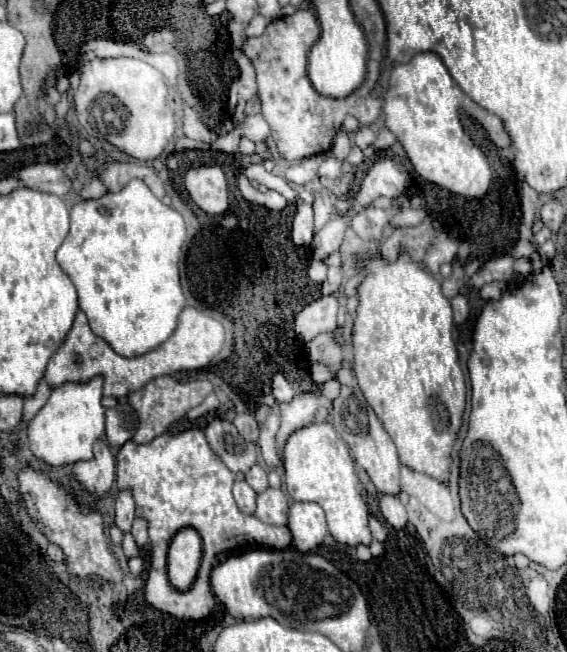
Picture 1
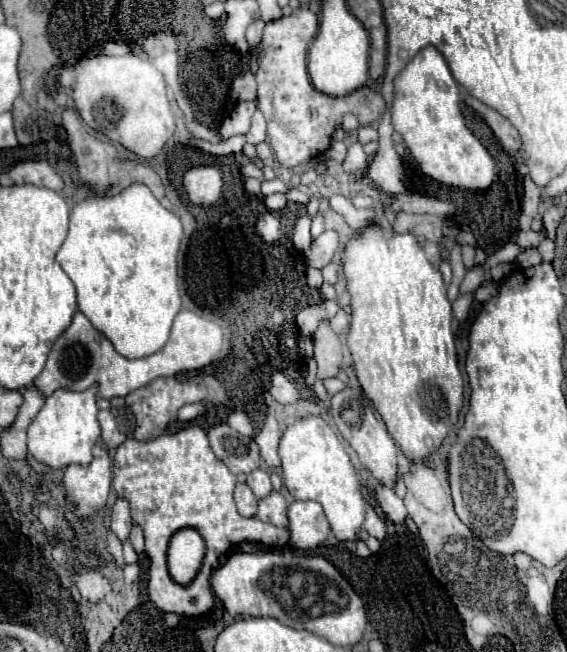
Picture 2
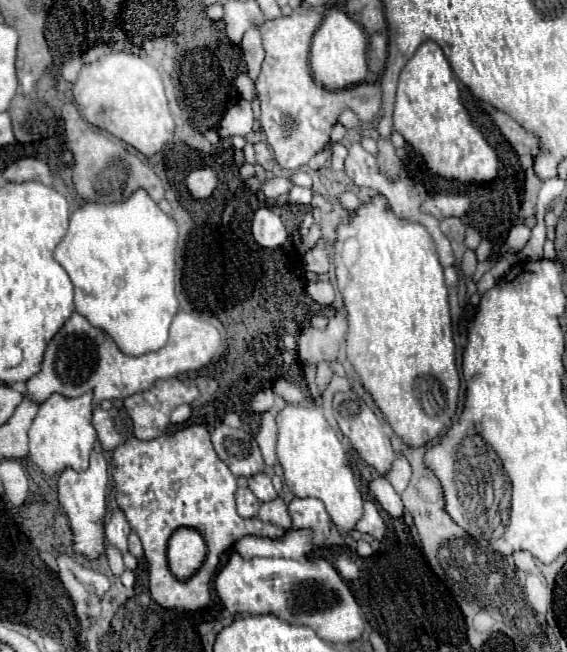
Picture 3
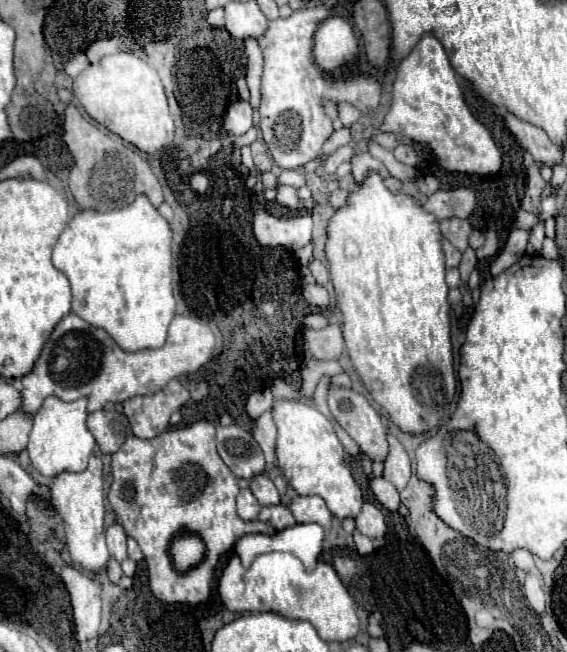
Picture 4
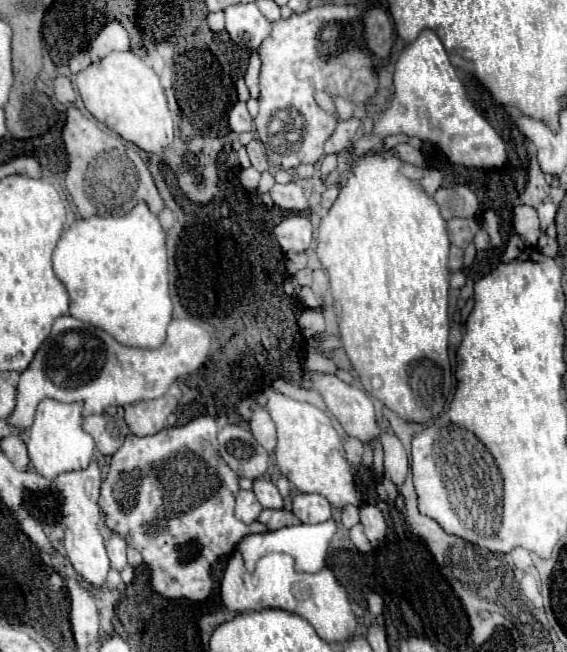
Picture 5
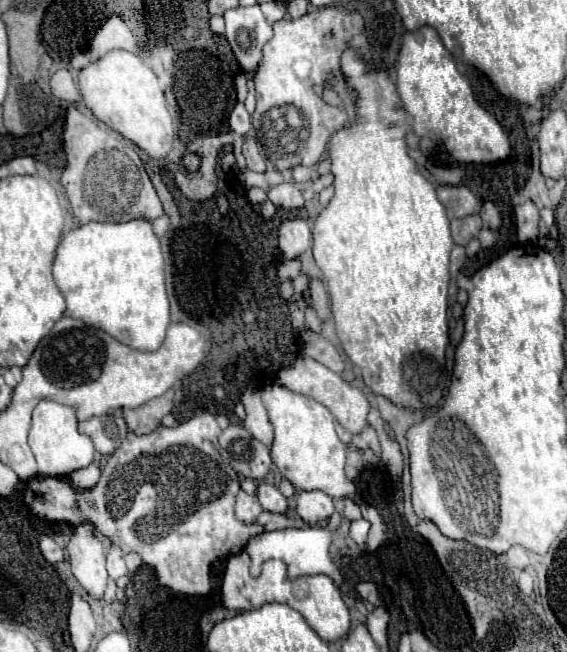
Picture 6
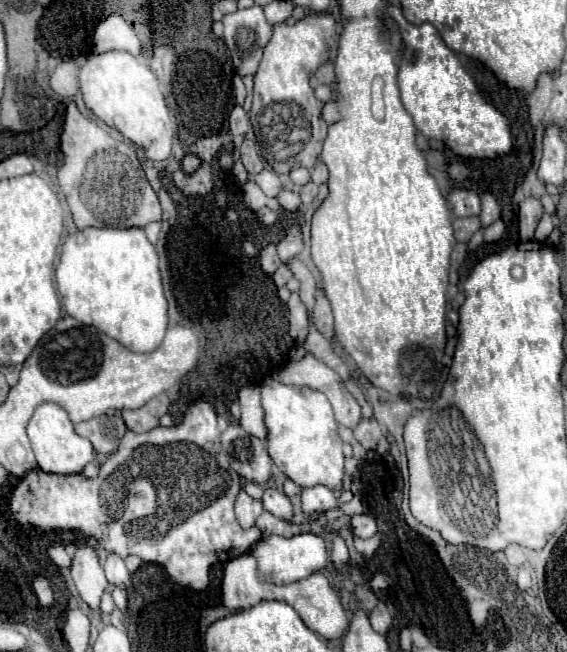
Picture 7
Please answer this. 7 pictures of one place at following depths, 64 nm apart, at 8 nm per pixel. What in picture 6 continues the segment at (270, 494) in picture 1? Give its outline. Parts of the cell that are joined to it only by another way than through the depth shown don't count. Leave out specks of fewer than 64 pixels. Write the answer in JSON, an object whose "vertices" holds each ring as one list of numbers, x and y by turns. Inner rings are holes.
{"vertices":[[262,512,258,516,258,524,262,524,266,530,284,530,284,528,306,528,306,526,324,526,324,522,316,522,316,524,304,524,302,520,296,518,288,518,286,514,274,514,274,512]]}

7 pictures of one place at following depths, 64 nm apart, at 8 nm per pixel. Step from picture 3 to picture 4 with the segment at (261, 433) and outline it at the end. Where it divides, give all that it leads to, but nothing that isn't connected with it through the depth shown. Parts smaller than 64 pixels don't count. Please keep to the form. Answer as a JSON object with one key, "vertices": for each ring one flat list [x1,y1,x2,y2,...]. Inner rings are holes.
{"vertices":[[264,412,260,418,256,418,256,426,254,426,252,434,254,434,254,440,262,448,264,456,266,456,266,462,274,464,276,462,276,454,274,454,274,448,276,448,276,424,274,424,270,412]]}

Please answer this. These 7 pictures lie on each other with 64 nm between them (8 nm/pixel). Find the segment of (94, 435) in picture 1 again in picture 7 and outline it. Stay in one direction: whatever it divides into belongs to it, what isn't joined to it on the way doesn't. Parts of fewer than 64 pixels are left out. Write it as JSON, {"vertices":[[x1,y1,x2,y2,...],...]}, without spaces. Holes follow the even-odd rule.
{"vertices":[[40,404,36,412,32,414,28,422,28,436,32,442,32,450,36,456,36,462,40,470,52,472,52,474,62,474,62,476,74,476,80,474,82,468,94,460,94,448,88,438,80,438,74,432,74,426,66,414,64,408,56,404]]}

